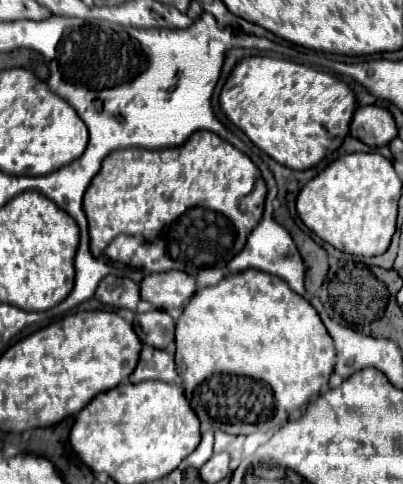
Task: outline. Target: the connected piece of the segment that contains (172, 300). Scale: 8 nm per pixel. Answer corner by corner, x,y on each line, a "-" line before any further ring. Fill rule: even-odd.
165,271
165,273
151,273
141,281
141,297
151,301
157,309
169,313
177,320
183,308
197,293
195,277
183,271

